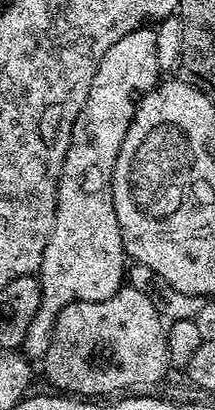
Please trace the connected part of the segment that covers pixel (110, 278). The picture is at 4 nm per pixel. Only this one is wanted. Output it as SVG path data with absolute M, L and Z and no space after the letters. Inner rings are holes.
M147 24L129 32L129 36L121 36L121 40L101 56L101 64L97 64L89 100L85 100L85 108L81 108L73 124L69 152L59 177L55 227L49 244L45 244L45 256L37 271L41 302L21 347L23 357L28 360L42 360L49 352L61 308L74 302L109 300L109 296L125 285L123 237L113 208L113 168L140 97L160 81L157 36Z

